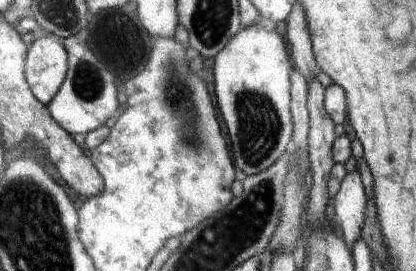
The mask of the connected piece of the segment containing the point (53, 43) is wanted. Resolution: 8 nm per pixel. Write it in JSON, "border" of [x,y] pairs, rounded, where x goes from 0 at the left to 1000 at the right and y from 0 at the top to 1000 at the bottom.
{"border":[[[123,125],[79,151],[63,214],[63,284],[82,358],[101,387],[118,391],[149,325],[161,280],[161,203],[149,151]]]}

